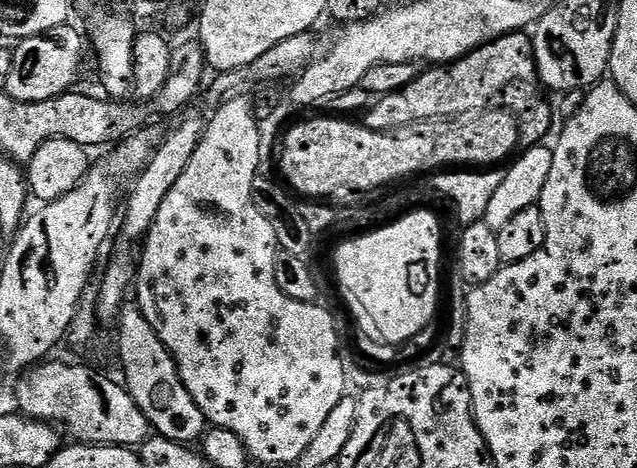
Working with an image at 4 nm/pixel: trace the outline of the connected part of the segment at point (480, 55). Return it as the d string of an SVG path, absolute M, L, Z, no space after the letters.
M528 33L502 34L489 42L476 46L469 54L454 62L433 64L422 69L417 79L390 94L380 95L368 110L364 111L363 124L369 130L402 130L404 126L432 123L432 118L460 120L466 116L481 114L487 110L506 110L513 114L518 124L520 145L528 148L546 141L553 126L553 110L545 99L540 76L537 74L536 56L533 54L533 40Z

